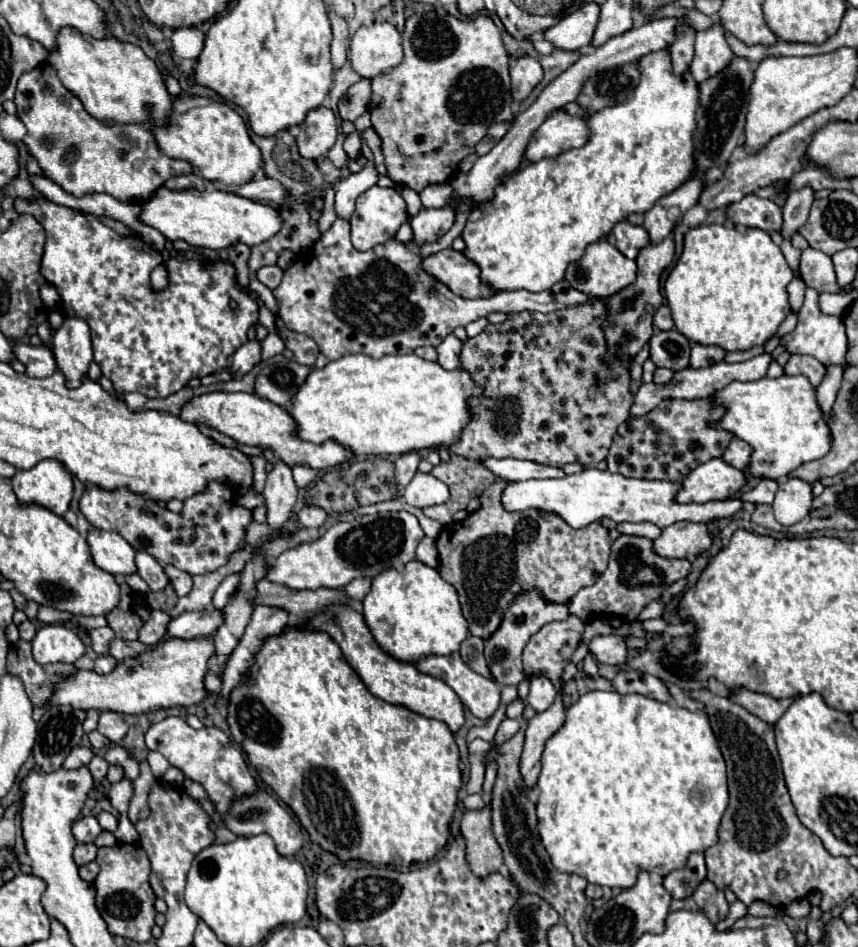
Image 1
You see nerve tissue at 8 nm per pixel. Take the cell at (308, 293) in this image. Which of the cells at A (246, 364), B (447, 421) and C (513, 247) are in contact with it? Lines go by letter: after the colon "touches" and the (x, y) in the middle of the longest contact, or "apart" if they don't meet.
A: apart
B: touches (370, 356)
C: touches (529, 289)

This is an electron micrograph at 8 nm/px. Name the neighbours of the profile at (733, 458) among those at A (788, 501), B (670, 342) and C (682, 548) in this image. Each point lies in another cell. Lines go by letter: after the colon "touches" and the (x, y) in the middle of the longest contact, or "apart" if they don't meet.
A: apart
B: apart
C: apart

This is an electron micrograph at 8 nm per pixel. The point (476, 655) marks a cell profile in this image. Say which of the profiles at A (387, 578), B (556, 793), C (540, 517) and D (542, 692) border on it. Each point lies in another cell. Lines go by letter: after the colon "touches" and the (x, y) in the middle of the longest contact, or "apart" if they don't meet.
A: touches (462, 641)
B: apart
C: touches (476, 636)
D: apart

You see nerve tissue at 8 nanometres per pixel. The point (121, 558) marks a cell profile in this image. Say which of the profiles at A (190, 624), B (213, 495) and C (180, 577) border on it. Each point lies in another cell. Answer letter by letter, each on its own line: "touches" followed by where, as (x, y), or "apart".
A: apart
B: touches (118, 533)
C: apart

